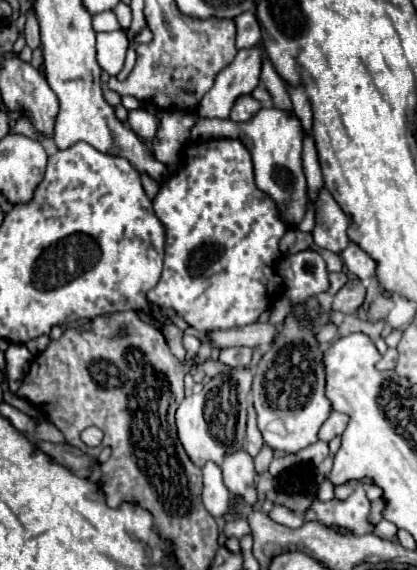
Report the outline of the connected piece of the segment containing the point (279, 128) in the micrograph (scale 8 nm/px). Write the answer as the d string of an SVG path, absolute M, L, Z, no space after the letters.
M260 108L248 122L232 122L220 118L198 118L192 128L192 140L212 138L238 138L250 150L254 160L256 184L260 190L270 194L278 204L280 214L304 216L308 210L308 186L302 172L302 124L292 110L282 108Z

